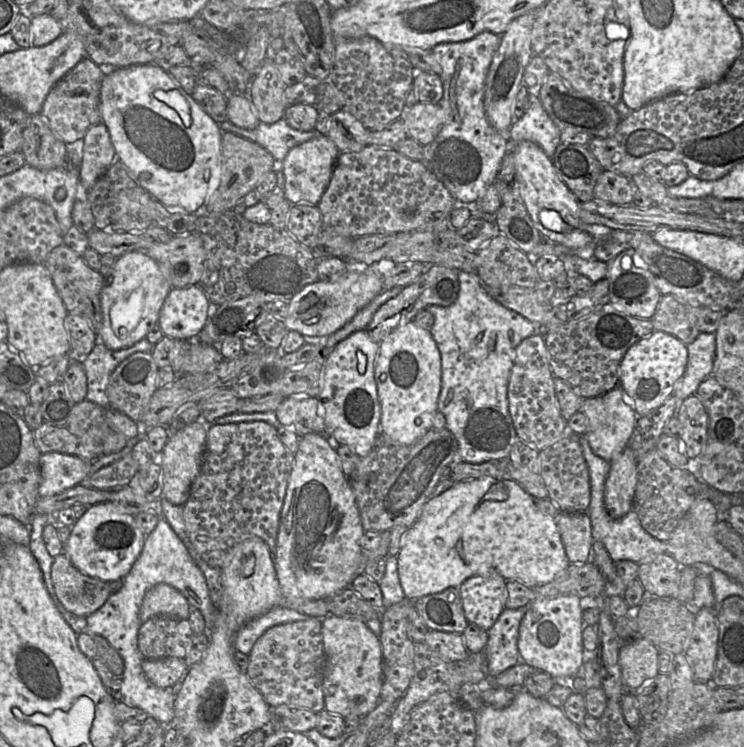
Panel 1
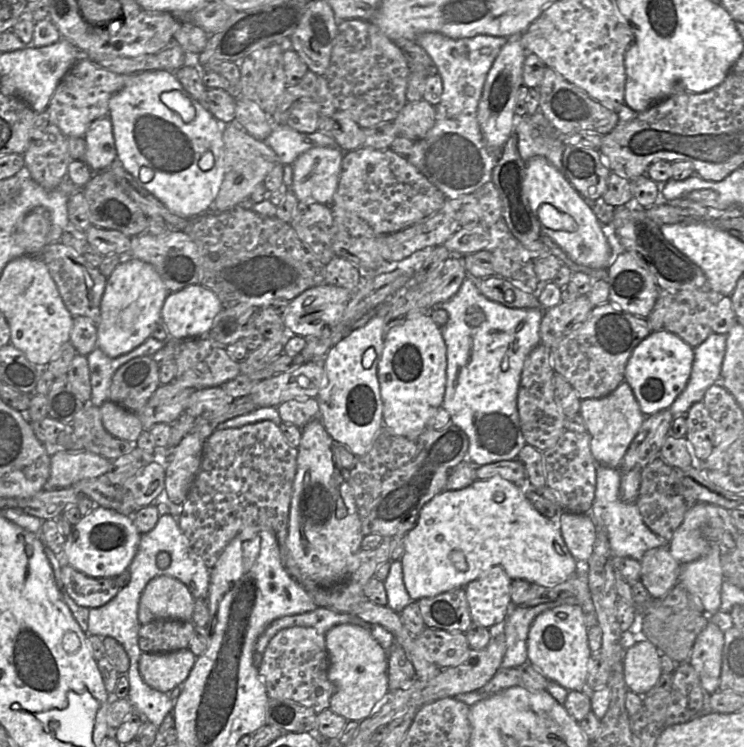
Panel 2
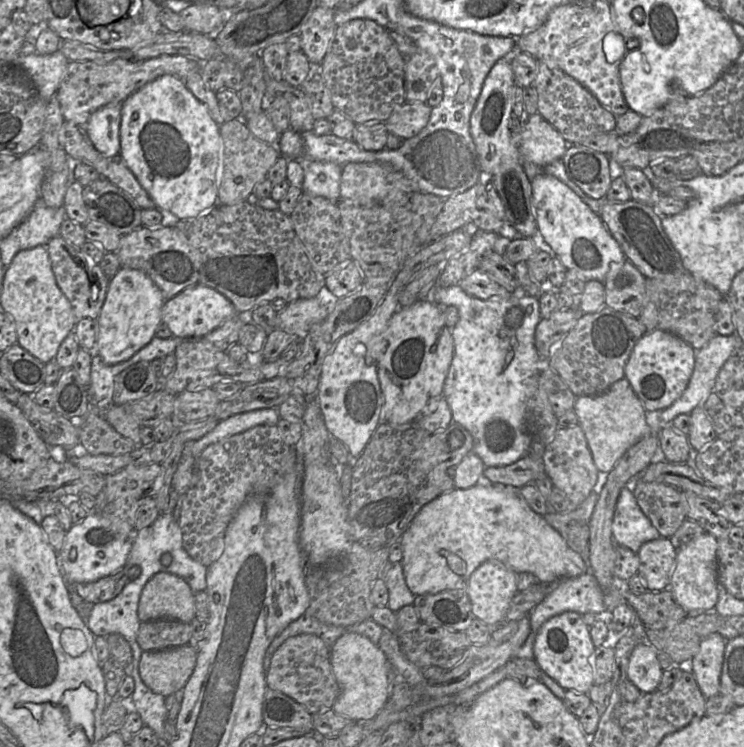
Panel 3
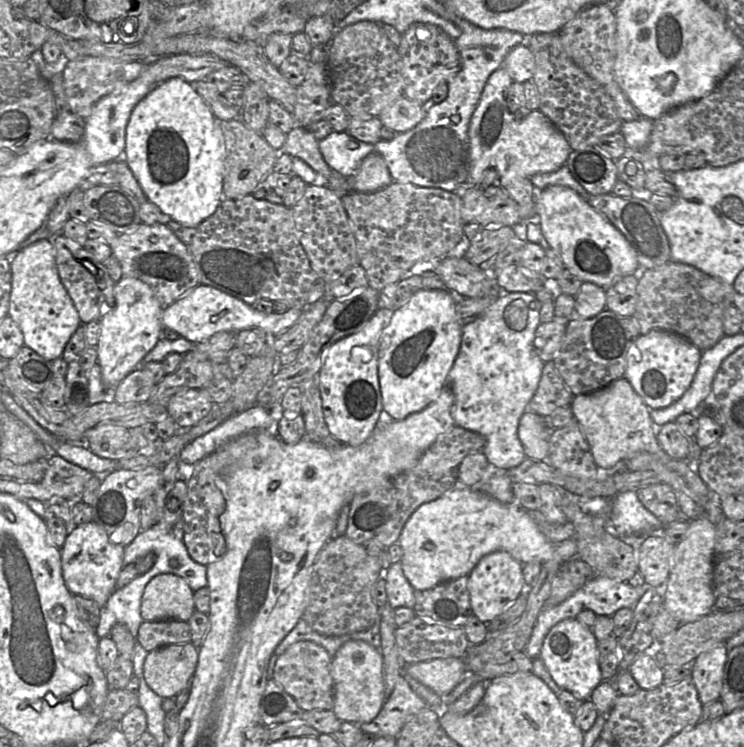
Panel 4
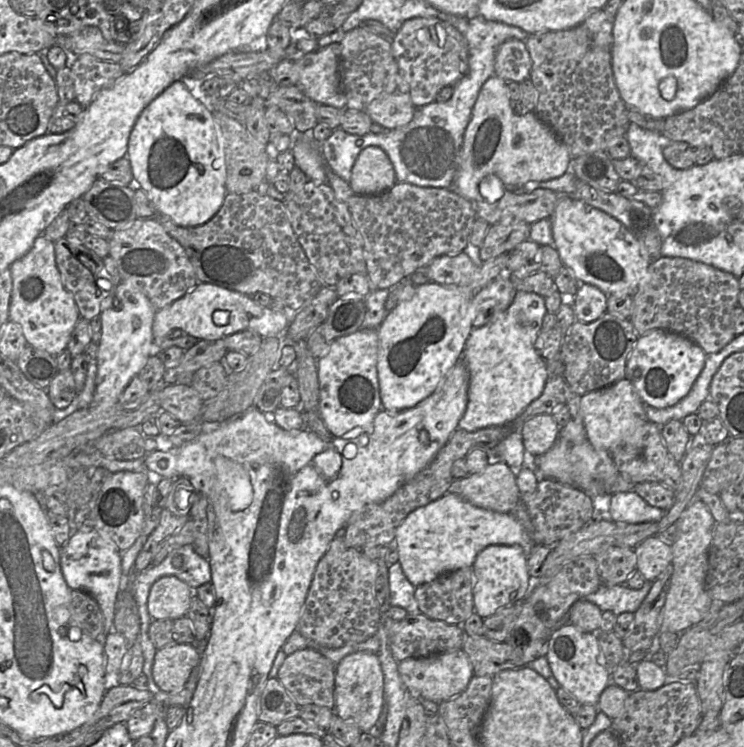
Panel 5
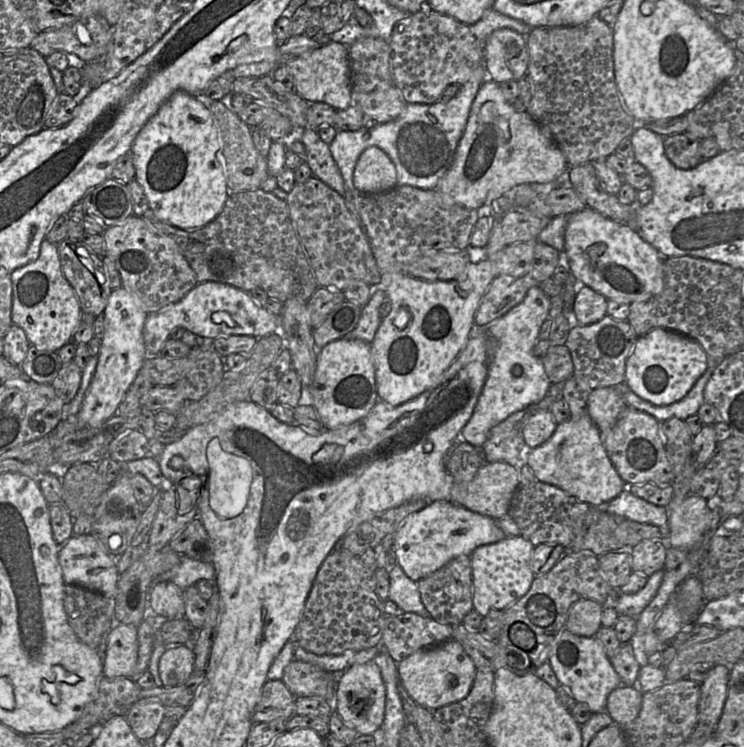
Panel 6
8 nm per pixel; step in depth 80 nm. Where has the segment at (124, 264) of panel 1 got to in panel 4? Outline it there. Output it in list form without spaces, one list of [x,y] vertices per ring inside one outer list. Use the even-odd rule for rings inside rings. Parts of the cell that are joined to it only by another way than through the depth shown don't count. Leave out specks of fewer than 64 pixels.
[[[123,276],[115,283],[114,304],[105,307],[100,318],[100,338],[96,346],[103,383],[115,387],[135,369],[144,368],[144,357],[155,347],[162,329],[162,305],[143,281]]]

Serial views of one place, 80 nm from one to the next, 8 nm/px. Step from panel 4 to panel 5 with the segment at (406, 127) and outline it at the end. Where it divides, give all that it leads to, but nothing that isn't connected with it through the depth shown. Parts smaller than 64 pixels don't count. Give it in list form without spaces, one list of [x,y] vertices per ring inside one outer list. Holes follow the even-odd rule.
[[[396,91],[372,101],[365,112],[373,123],[393,130],[407,125],[413,119],[416,109],[407,95]]]

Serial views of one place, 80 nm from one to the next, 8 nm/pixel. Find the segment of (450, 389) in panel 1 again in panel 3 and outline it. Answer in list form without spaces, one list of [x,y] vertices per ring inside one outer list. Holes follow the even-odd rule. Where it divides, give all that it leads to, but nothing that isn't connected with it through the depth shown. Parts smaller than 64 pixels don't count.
[[[436,285],[429,291],[425,299],[434,302],[439,306],[455,306],[458,310],[458,322],[454,327],[450,328],[454,342],[454,355],[444,383],[443,396],[447,400],[451,409],[453,422],[464,426],[471,433],[474,439],[472,452],[481,458],[485,467],[499,467],[513,464],[522,457],[528,455],[531,451],[532,437],[528,432],[527,401],[538,387],[536,373],[537,371],[540,372],[540,359],[542,358],[539,356],[535,347],[535,330],[542,317],[540,315],[539,298],[527,294],[520,286],[517,287],[512,294],[512,296],[506,299],[482,300],[467,294],[459,285],[450,287],[441,287]]]

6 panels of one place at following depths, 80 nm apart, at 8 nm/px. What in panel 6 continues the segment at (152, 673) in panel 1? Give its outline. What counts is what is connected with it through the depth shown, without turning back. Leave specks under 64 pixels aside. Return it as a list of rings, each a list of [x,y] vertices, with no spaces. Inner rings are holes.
[[[191,645],[170,646],[159,660],[159,675],[165,687],[183,684],[193,672],[194,652]]]

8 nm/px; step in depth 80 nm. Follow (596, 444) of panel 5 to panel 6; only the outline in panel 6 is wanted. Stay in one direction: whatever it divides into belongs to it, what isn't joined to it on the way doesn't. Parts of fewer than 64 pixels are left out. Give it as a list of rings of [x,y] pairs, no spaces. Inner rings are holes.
[[[607,386],[590,391],[586,412],[599,430],[609,430],[627,407],[618,386]]]

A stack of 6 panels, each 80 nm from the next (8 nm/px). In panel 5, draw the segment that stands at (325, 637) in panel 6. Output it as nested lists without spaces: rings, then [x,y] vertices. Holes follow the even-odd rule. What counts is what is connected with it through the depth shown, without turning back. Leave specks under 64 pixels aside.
[[[335,536],[316,567],[296,630],[304,637],[327,648],[340,648],[348,643],[364,642],[374,636],[378,632],[381,621],[380,606],[375,596],[375,583],[378,576],[377,561],[366,558],[362,550],[348,546],[344,537]]]

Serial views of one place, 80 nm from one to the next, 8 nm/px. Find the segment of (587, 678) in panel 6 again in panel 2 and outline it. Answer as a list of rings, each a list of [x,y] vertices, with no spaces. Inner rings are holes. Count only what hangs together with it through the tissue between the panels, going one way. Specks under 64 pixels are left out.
[[[562,604],[539,614],[533,621],[527,638],[528,662],[549,681],[555,681],[568,691],[582,691],[587,683],[591,650],[588,628],[581,605]]]

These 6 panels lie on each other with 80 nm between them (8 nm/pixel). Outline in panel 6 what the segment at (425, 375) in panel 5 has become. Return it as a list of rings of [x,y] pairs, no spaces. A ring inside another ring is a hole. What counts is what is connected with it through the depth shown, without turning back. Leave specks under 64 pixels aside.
[[[489,258],[482,260],[478,263],[472,263],[471,261],[463,271],[463,273],[453,280],[437,280],[437,281],[425,281],[418,278],[414,278],[404,272],[396,273],[384,273],[381,275],[380,283],[386,287],[386,296],[390,299],[392,308],[390,313],[382,319],[377,332],[374,336],[374,339],[371,343],[371,354],[372,360],[375,367],[375,379],[376,387],[379,400],[382,400],[384,403],[389,404],[390,406],[397,407],[404,403],[411,401],[420,394],[432,389],[437,385],[445,371],[449,366],[455,361],[455,359],[460,355],[464,347],[466,346],[469,338],[474,332],[475,326],[475,315],[479,308],[480,302],[488,290],[490,284],[496,275],[496,264],[492,262]]]

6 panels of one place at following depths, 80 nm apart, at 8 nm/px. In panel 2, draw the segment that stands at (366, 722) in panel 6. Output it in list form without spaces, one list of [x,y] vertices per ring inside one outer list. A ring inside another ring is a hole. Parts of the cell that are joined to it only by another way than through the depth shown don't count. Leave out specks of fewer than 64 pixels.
[[[339,624],[325,635],[328,651],[328,678],[335,686],[329,709],[348,721],[361,722],[371,715],[379,701],[389,692],[387,652],[372,636],[370,630],[356,624]]]

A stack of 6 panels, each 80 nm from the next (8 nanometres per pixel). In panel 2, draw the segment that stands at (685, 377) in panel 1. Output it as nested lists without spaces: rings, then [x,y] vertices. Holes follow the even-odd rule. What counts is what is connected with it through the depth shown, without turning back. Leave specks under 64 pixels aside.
[[[713,332],[694,348],[689,381],[669,407],[674,418],[686,415],[695,402],[703,400],[706,390],[719,382],[726,345],[727,334]]]

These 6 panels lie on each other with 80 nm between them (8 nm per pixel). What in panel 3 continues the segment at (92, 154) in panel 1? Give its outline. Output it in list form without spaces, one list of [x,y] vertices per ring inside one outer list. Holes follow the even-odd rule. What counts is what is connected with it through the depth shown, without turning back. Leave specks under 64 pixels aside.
[[[111,103],[97,109],[85,125],[93,146],[105,156],[120,152],[121,104]]]

